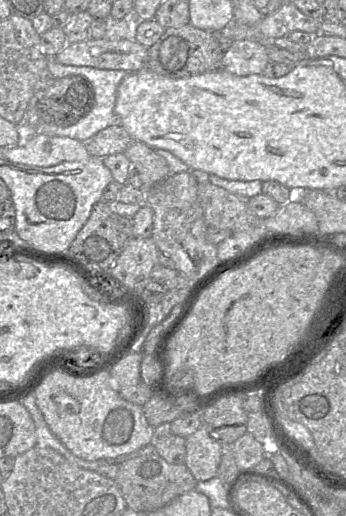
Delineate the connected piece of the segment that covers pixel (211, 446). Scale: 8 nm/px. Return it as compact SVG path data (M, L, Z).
M203 420L200 427L185 438L185 448L184 464L196 481L207 481L217 476L223 444L210 435Z

